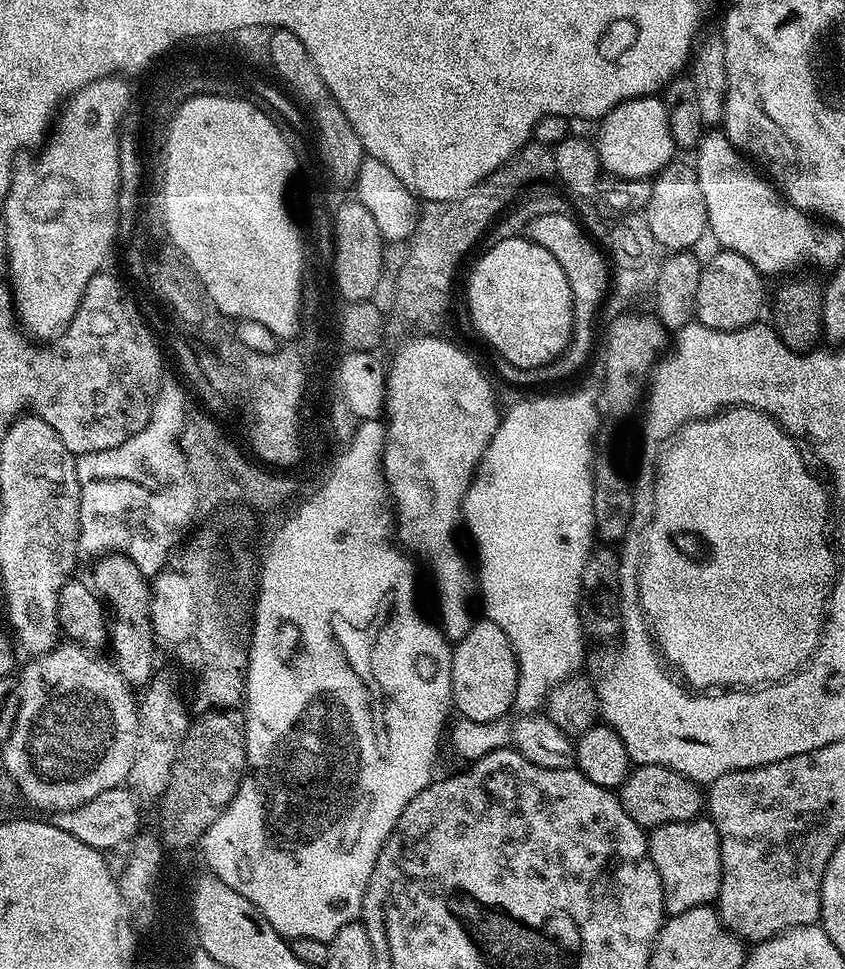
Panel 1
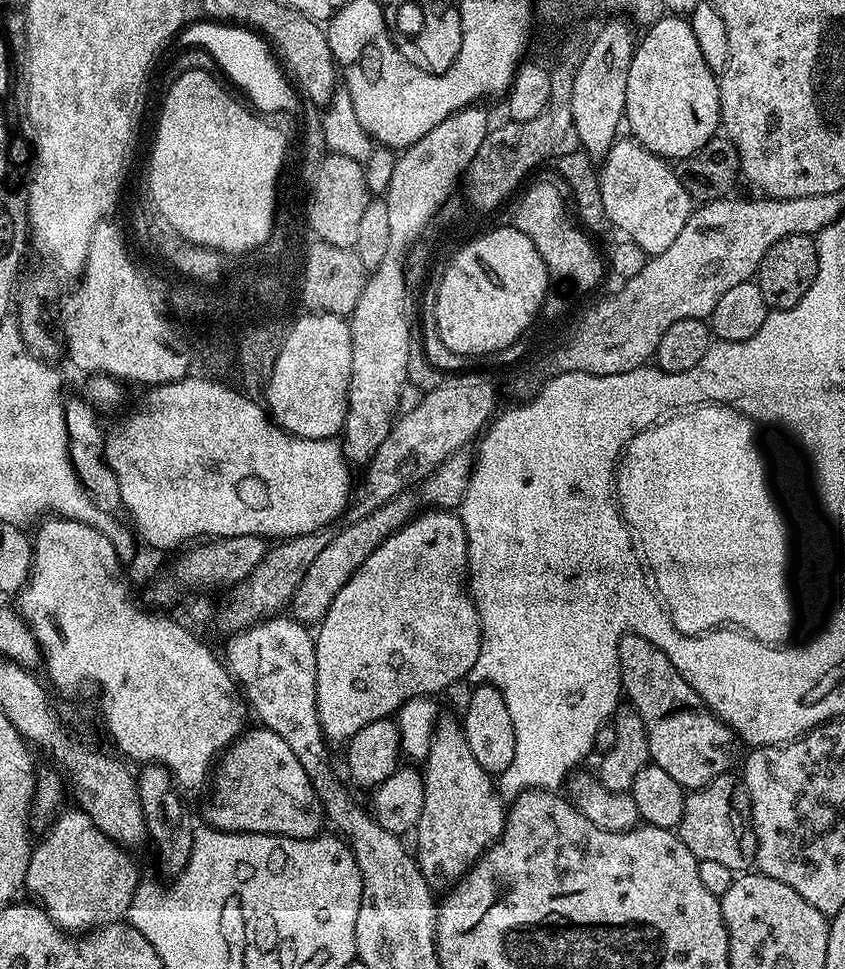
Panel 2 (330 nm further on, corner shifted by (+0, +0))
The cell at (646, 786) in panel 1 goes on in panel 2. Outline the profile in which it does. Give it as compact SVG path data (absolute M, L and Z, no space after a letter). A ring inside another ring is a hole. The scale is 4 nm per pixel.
M723 772L704 788L689 791L684 798L678 825L680 841L696 859L719 862L734 874L744 874L756 863L756 835L752 829L752 807L743 779Z

